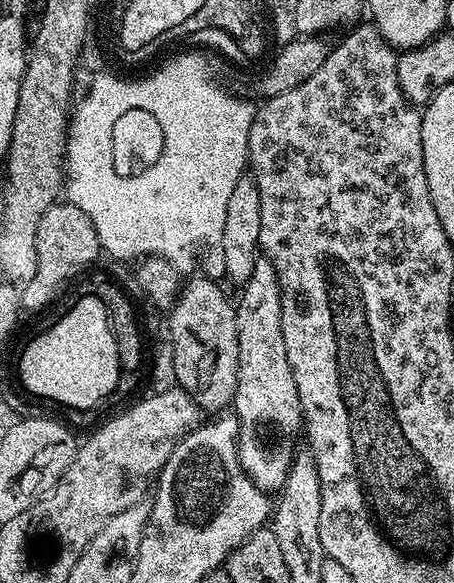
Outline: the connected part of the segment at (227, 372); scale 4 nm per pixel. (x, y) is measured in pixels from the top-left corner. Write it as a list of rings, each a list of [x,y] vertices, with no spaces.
[[[193,277],[182,284],[180,293],[172,308],[168,310],[168,340],[174,345],[174,365],[177,385],[206,414],[217,415],[228,410],[233,403],[239,375],[239,331],[235,327],[237,310],[232,300],[225,298],[225,293],[209,277]]]

